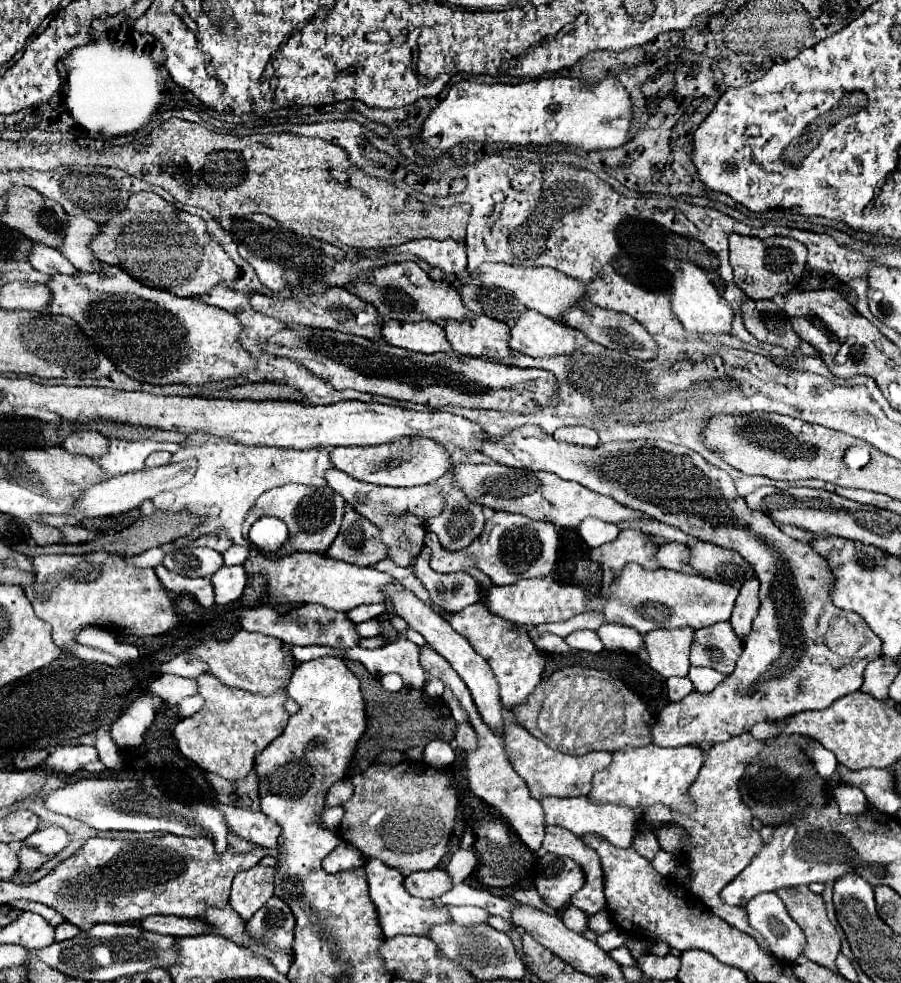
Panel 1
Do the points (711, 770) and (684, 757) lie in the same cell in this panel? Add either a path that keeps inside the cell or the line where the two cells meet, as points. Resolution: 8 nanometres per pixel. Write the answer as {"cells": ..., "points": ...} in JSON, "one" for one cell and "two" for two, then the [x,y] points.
{"cells":"two","points":[[695,806],[695,801],[690,797],[689,790],[696,777],[698,777],[698,773],[705,761],[706,753]]}

